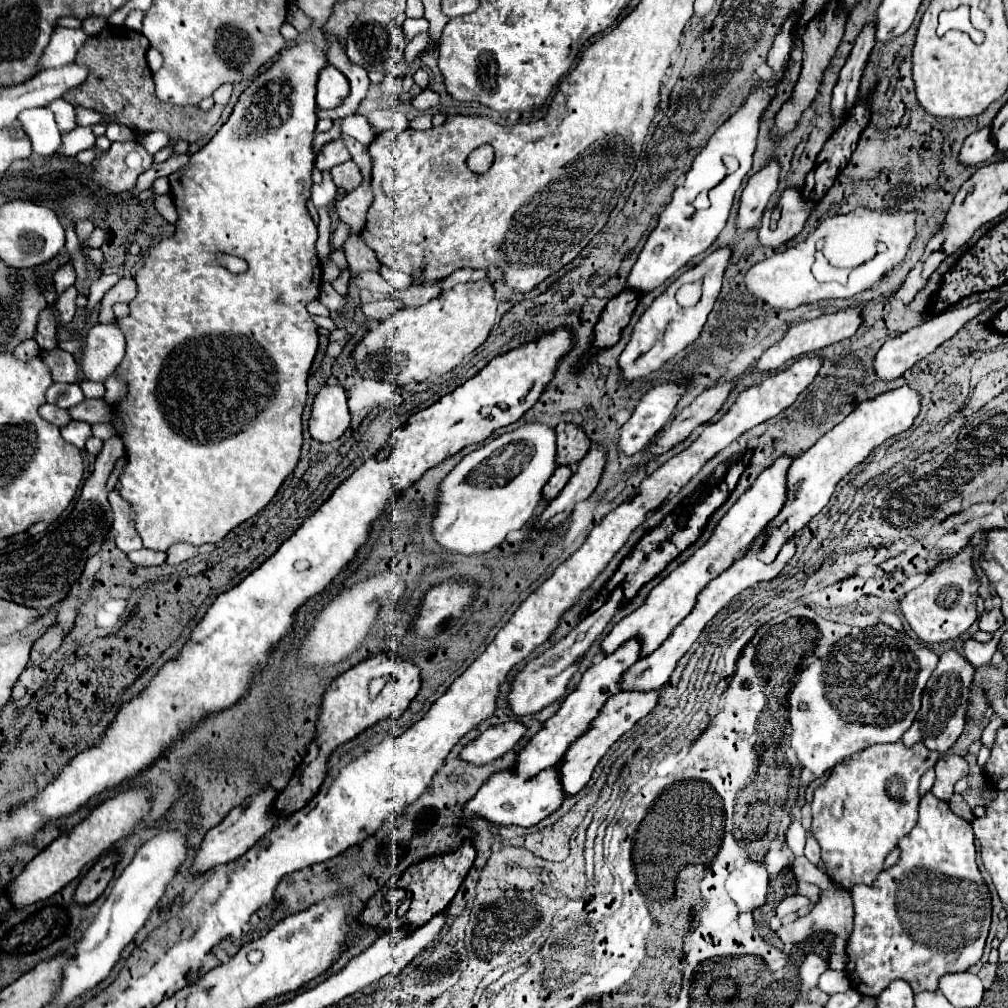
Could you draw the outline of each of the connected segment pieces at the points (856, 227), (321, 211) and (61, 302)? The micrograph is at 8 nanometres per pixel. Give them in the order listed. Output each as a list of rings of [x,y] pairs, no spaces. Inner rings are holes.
[[[858,207],[846,215],[828,217],[796,247],[752,265],[744,275],[744,287],[756,299],[782,309],[794,309],[802,303],[822,299],[854,297],[878,283],[886,271],[906,257],[916,237],[916,215],[918,211],[880,213],[876,209]],[[878,241],[886,245],[884,253],[876,251]]]
[[[318,208],[319,223],[318,223],[318,240],[316,249],[320,261],[324,261],[331,254],[330,246],[330,217],[326,208]]]
[[[70,287],[70,289],[64,291],[64,293],[60,295],[60,299],[56,301],[56,309],[60,311],[60,323],[62,323],[62,325],[70,323],[72,317],[74,317],[74,309],[76,309],[74,299],[76,299],[76,295],[78,295],[76,287]]]

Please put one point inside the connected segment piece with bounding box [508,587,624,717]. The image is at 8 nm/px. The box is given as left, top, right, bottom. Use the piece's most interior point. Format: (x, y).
(543, 680)

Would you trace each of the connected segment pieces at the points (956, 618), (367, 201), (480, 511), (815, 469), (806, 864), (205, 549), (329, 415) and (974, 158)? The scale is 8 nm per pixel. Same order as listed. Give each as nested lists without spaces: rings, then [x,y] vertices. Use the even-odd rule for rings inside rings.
[[[966,545],[958,553],[950,557],[940,557],[936,559],[938,565],[934,567],[932,573],[928,573],[926,581],[906,593],[900,601],[902,613],[912,627],[912,631],[928,645],[940,643],[940,641],[950,641],[962,635],[974,621],[976,621],[976,599],[978,599],[978,587],[980,581],[974,573],[972,567],[972,557],[974,557],[976,545]]]
[[[366,179],[356,191],[346,193],[340,201],[336,201],[336,211],[342,221],[346,221],[352,229],[352,233],[360,233],[366,225],[366,213],[368,207],[372,205],[374,195],[372,195],[372,185],[370,179]]]
[[[522,425],[510,433],[500,435],[498,439],[486,443],[484,447],[468,453],[448,475],[442,479],[436,495],[436,511],[432,517],[432,537],[434,541],[450,551],[460,555],[482,555],[500,545],[510,531],[522,529],[532,517],[536,505],[542,499],[542,487],[552,477],[556,447],[554,447],[554,429],[546,425]]]
[[[902,385],[898,389],[880,393],[874,399],[866,399],[854,407],[854,411],[838,423],[834,429],[830,429],[824,437],[818,439],[816,445],[812,445],[804,455],[796,457],[796,461],[790,465],[790,475],[788,475],[788,501],[786,507],[778,513],[778,517],[768,525],[770,533],[766,539],[766,547],[760,555],[764,563],[770,563],[776,559],[776,553],[780,551],[780,545],[786,541],[786,535],[794,535],[800,531],[814,515],[818,515],[834,495],[834,489],[838,483],[860,463],[866,461],[866,457],[882,445],[886,439],[900,435],[908,431],[914,423],[914,419],[920,413],[920,393],[912,389],[910,385]],[[788,521],[790,529],[786,535],[778,531],[778,527]]]
[[[796,857],[794,865],[792,865],[792,871],[796,875],[796,879],[806,879],[810,883],[816,883],[820,889],[822,889],[822,897],[820,901],[812,907],[812,911],[800,919],[796,919],[794,923],[782,925],[778,929],[778,937],[784,941],[784,943],[790,943],[790,945],[798,945],[798,943],[804,943],[808,937],[812,935],[836,935],[840,939],[850,939],[852,935],[852,929],[854,929],[854,901],[852,901],[852,893],[846,891],[846,889],[838,889],[834,887],[834,883],[828,879],[826,873],[822,873],[816,865],[812,865],[806,857]]]
[[[178,543],[178,545],[172,545],[166,553],[168,553],[168,563],[170,565],[176,565],[176,563],[182,563],[198,553],[210,553],[214,549],[214,545],[200,545],[200,547],[194,547],[194,545],[188,545],[188,543]]]
[[[324,385],[312,407],[310,417],[310,435],[316,441],[330,443],[344,435],[344,431],[350,427],[350,411],[346,405],[346,389],[340,385]]]
[[[984,127],[984,129],[972,133],[964,141],[962,151],[958,155],[958,163],[964,167],[978,167],[994,153],[996,153],[996,147],[994,147],[994,141],[990,141],[990,129]]]

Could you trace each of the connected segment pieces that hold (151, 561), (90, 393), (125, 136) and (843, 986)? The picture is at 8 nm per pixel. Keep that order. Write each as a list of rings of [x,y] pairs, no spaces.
[[[138,549],[128,553],[128,559],[134,565],[162,565],[166,561],[164,551],[152,551],[152,549]]]
[[[82,381],[82,383],[80,383],[80,387],[82,387],[84,395],[86,395],[86,397],[90,397],[90,399],[102,399],[102,397],[104,397],[104,393],[106,393],[106,389],[104,389],[104,385],[102,385],[102,383]]]
[[[117,123],[107,125],[105,136],[108,137],[111,142],[124,142],[136,139],[136,134],[131,129]]]
[[[826,969],[822,975],[820,975],[820,983],[818,987],[822,991],[826,991],[828,995],[834,995],[834,993],[842,993],[842,991],[848,991],[852,987],[850,979],[846,977],[846,971],[832,971],[832,969]]]

